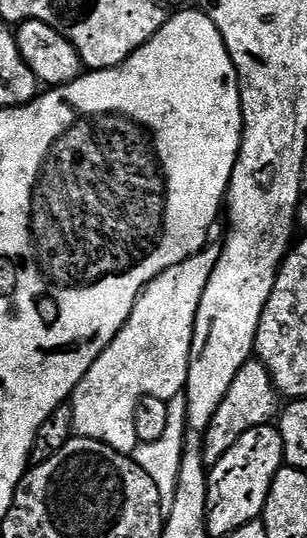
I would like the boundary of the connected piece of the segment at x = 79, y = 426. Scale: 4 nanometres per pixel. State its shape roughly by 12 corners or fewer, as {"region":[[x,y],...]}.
{"region":[[220,243],[156,276],[72,394],[132,454],[135,406],[184,393]]}

